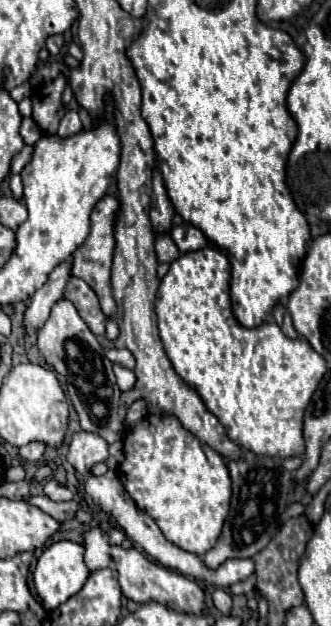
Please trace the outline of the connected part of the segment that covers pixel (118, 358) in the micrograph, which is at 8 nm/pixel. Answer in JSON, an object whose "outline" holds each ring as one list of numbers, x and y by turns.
{"outline":[[112,348,112,350,108,350,108,354,106,356,110,356,110,360,112,362,118,362,120,366,124,366,124,368,134,368,134,364,136,364,136,360,134,360,134,354,130,352,130,350,126,350,126,348,122,348,122,350,116,350,116,348]]}

